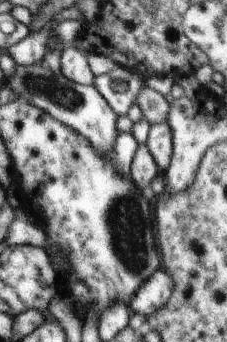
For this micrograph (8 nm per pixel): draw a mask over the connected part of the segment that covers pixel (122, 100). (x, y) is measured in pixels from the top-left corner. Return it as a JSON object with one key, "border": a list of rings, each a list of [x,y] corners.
{"border":[[[119,66],[108,74],[95,77],[93,85],[118,116],[126,116],[144,82],[131,69]]]}

